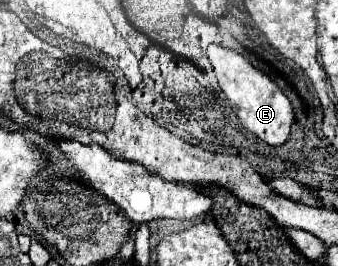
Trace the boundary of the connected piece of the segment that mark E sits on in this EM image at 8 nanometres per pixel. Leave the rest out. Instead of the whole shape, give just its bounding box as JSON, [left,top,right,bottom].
[198,45,294,147]

